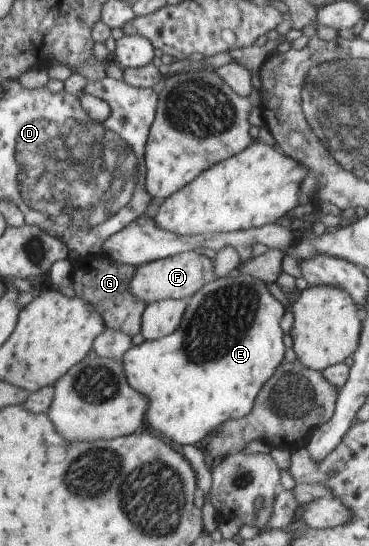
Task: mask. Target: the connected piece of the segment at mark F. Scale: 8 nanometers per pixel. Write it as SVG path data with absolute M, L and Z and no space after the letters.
M187 251L143 265L132 280L131 290L149 304L165 299L191 300L205 285L217 280L214 260L198 251Z

